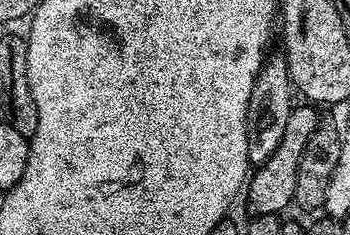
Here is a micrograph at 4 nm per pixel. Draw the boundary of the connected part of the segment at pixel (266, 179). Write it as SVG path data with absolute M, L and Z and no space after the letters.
M302 105L306 107L291 106L288 123L284 128L284 137L276 151L262 164L253 168L248 182L244 187L244 199L246 195L246 207L251 216L262 214L276 214L281 216L286 206L294 203L294 190L296 189L296 173L300 169L300 153L304 153L304 145L308 145L308 137L320 125L318 119L319 108L314 105Z

